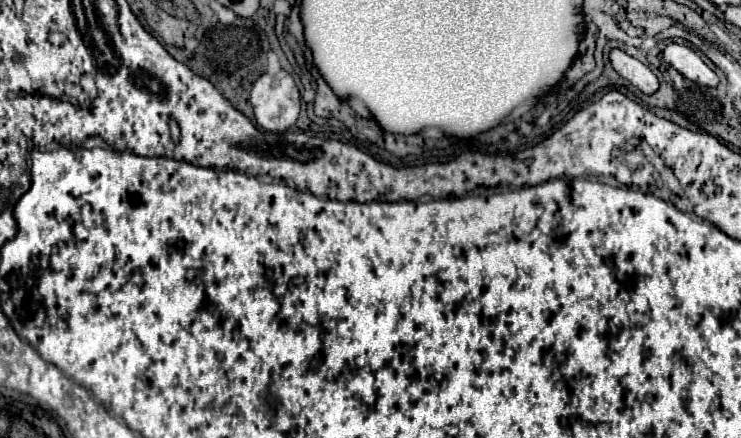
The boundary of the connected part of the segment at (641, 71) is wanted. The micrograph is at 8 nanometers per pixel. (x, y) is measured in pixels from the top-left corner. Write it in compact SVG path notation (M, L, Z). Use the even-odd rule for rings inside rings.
M612 49L610 61L612 61L612 67L616 69L616 73L620 73L624 79L628 79L642 93L656 93L658 91L658 87L660 87L658 77L638 59L630 57L628 53L624 53L620 49Z

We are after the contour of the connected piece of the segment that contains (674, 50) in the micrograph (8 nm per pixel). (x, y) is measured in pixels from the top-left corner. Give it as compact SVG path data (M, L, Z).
M670 43L664 49L664 61L670 63L676 71L680 71L686 79L706 85L706 87L716 87L718 85L718 75L700 59L700 55L686 45Z

